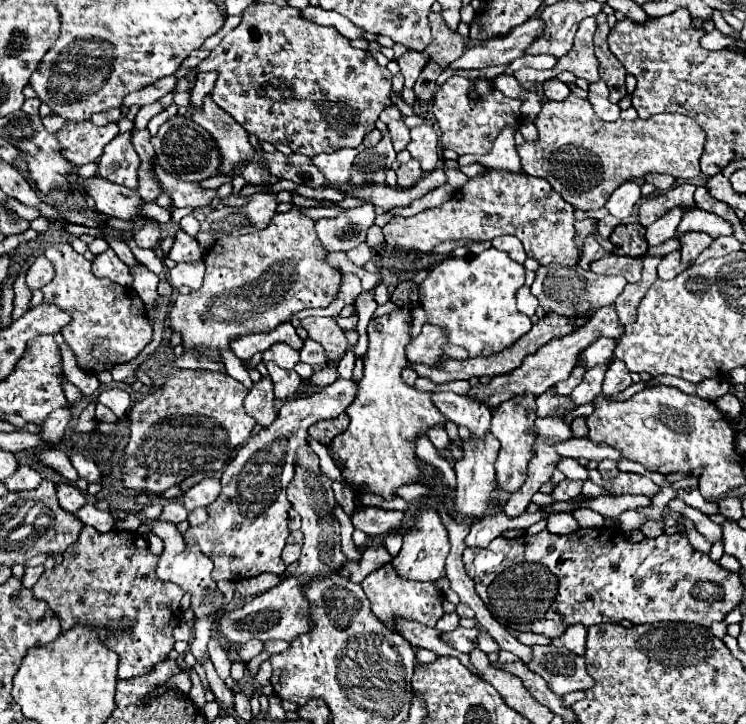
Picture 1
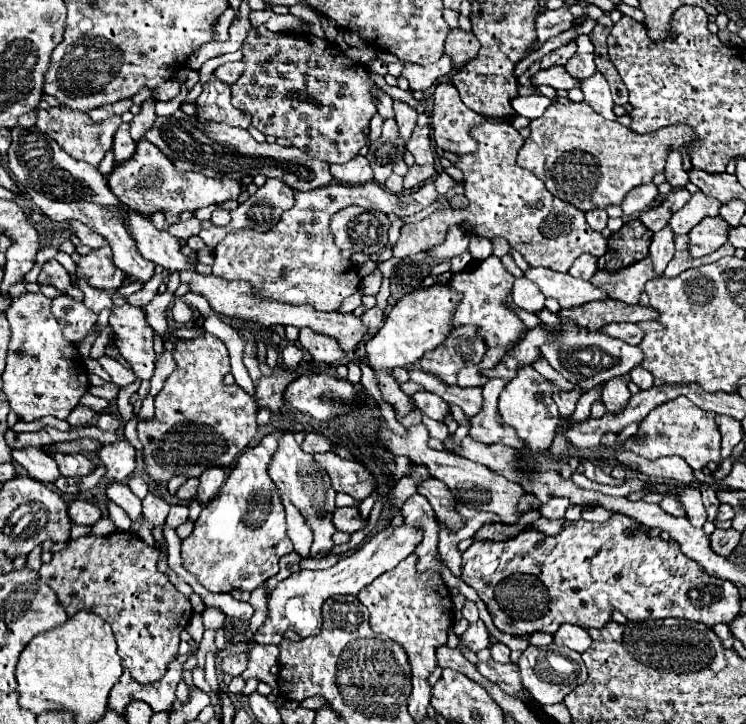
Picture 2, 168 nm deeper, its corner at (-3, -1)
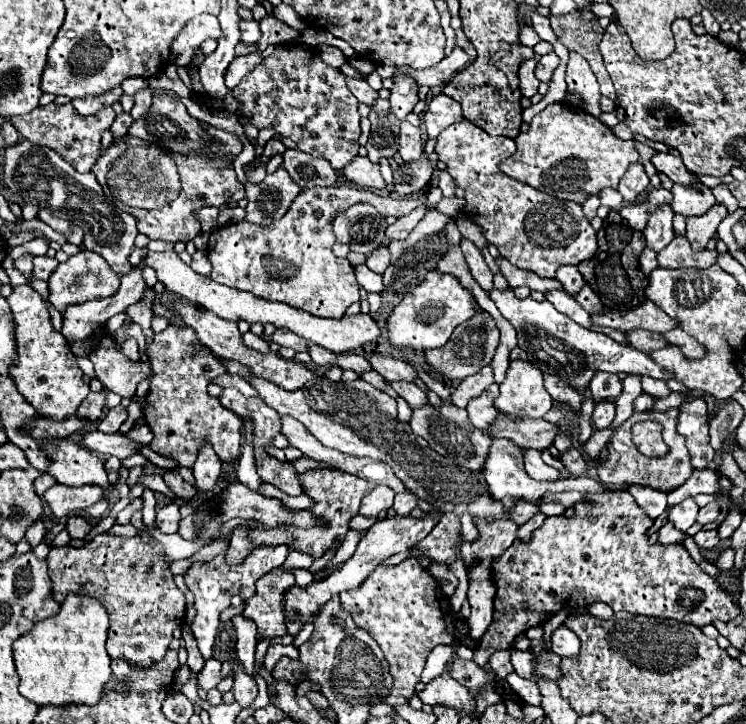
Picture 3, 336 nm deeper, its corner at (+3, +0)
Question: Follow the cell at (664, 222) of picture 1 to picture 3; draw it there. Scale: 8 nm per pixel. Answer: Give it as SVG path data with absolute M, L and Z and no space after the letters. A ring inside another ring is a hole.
M672 185L670 191L674 197L670 207L674 209L674 213L680 213L684 217L704 215L704 211L708 211L708 207L712 207L716 203L712 191L704 185L698 185L698 187Z

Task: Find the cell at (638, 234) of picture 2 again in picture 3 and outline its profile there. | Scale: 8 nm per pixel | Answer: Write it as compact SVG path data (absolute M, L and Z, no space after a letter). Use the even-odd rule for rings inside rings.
M610 211L610 215L604 219L602 229L598 231L598 251L592 259L578 265L578 271L582 273L584 281L592 291L600 297L602 305L610 311L628 311L636 309L646 301L646 287L648 277L640 271L638 257L642 249L646 247L642 231L636 231L624 223L622 215L618 211Z

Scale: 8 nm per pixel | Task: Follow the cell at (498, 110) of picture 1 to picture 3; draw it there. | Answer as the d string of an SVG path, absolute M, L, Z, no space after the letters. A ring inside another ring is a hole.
M440 93L432 97L428 103L428 111L424 115L424 125L428 131L428 137L438 137L446 127L462 119L462 107L456 105L454 99Z

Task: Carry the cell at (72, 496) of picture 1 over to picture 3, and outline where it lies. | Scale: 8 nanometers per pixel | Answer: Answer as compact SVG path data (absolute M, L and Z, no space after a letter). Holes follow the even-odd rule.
M70 517L66 521L66 529L68 529L68 533L70 533L72 539L84 539L88 535L88 531L92 529L92 525L84 517Z

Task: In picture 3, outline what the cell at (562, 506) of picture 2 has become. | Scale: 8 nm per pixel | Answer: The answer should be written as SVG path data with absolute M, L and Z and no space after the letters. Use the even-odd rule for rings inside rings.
M536 513L528 523L524 523L520 529L518 529L518 533L516 533L516 537L520 539L520 541L530 541L532 539L532 533L544 523L544 519L546 519L546 515L542 515L542 513Z

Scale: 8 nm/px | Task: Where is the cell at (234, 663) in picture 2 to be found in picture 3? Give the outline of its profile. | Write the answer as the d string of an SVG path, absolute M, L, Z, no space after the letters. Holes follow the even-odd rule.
M208 659L208 661L204 663L204 667L200 669L200 673L196 673L196 677L198 677L198 685L200 685L204 691L214 689L214 687L222 681L222 677L220 677L220 669L222 669L222 663L220 663L220 661L216 661L216 659Z

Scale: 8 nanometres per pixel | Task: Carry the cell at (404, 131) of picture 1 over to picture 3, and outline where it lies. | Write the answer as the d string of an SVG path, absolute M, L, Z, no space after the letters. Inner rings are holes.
M396 69L394 73L394 87L390 89L392 95L390 95L390 105L392 105L392 113L404 121L408 113L412 113L414 105L418 103L418 83L406 75L406 73L400 73L400 69Z

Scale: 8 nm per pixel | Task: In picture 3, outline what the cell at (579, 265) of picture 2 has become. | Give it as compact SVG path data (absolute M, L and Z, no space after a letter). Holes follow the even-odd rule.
M564 265L556 271L556 281L560 281L560 285L564 287L562 291L568 293L570 297L576 297L580 293L580 289L584 287L584 279L582 279L580 271L576 267L568 267L568 265Z

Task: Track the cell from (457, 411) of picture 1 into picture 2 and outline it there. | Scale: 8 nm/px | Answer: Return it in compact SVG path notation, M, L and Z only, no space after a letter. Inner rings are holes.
M418 392L418 394L414 394L412 398L414 398L416 408L418 408L422 414L426 414L426 416L430 416L430 418L434 418L434 420L442 420L442 422L444 422L448 416L452 416L450 404L448 404L446 400L442 400L440 396L436 396L436 394Z

